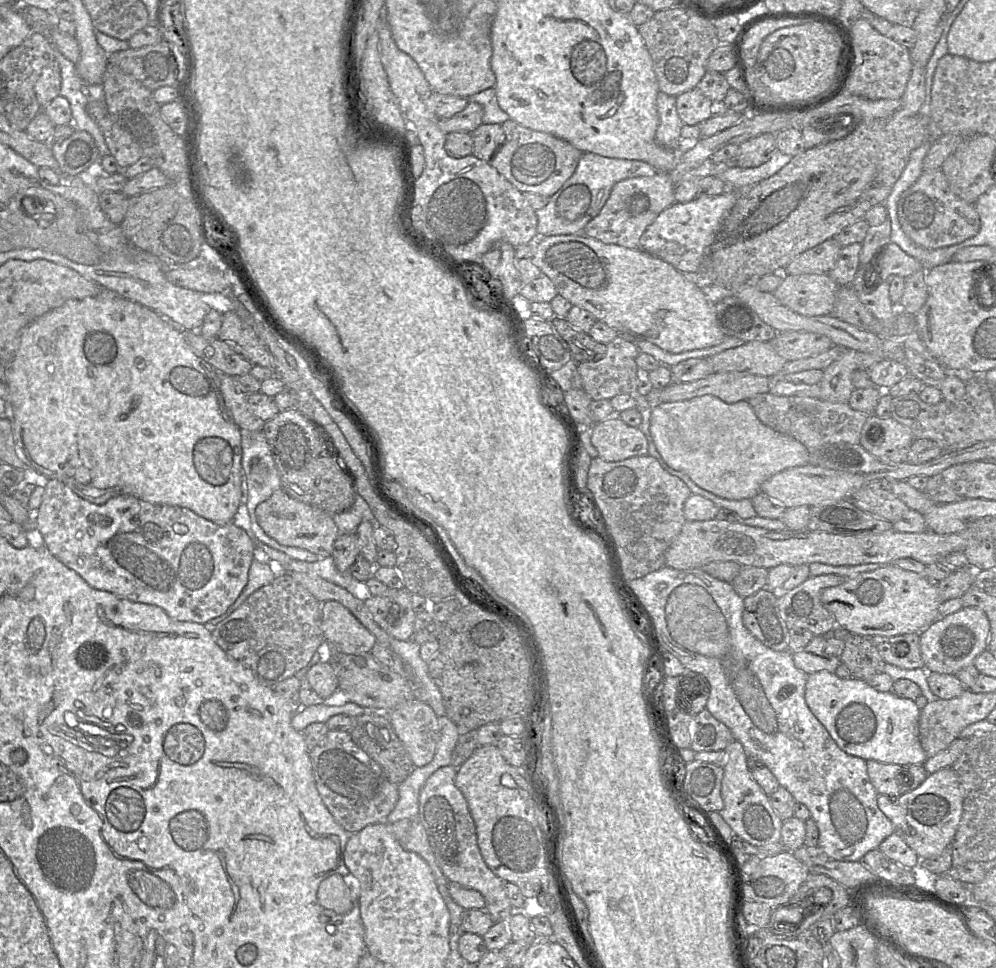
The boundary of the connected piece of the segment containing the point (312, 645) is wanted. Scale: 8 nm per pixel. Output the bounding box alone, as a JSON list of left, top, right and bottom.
[211,572,323,690]

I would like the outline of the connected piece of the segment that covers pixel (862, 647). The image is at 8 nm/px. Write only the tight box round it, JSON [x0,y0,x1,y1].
[839,634,886,680]

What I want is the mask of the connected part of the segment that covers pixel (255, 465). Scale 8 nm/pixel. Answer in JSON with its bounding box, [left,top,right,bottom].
[240,430,322,562]

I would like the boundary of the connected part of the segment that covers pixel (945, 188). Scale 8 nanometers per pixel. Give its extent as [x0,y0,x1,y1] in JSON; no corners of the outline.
[898,169,980,249]

